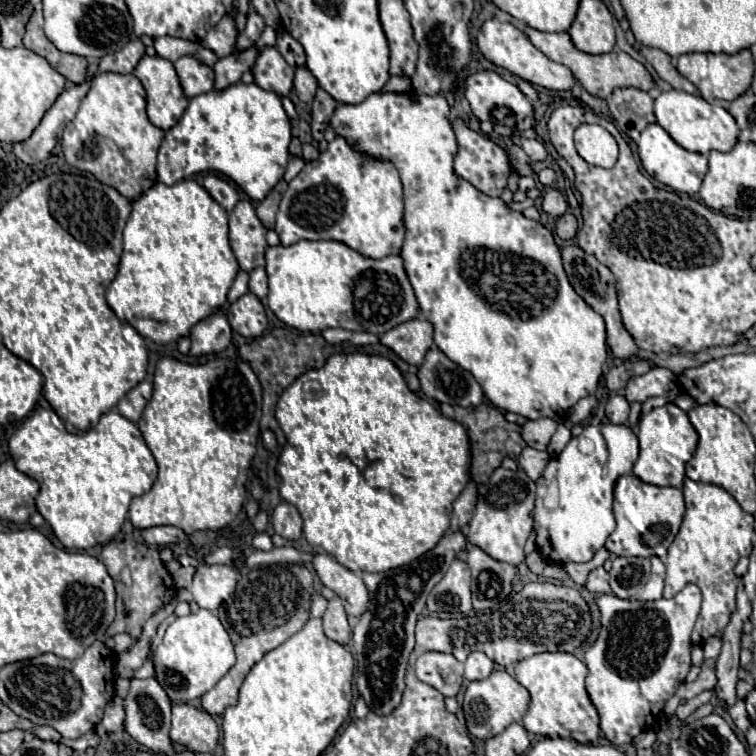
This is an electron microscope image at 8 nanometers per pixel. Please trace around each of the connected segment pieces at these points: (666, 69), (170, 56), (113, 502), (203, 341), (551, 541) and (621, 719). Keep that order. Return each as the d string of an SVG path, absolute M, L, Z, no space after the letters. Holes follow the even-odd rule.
M642 47L640 53L642 53L644 59L656 69L656 73L658 73L664 81L668 81L674 89L682 89L682 91L688 91L688 93L692 93L692 95L698 93L698 89L696 89L688 79L684 79L684 77L680 77L680 75L676 73L676 69L674 69L670 57L668 57L664 51L654 49L654 47Z
M162 37L162 39L154 39L154 49L160 57L168 59L168 61L178 61L184 55L194 55L198 45L184 41L184 39L174 39L174 37Z
M38 407L10 437L10 457L18 471L40 483L40 493L36 497L38 513L50 523L54 535L66 549L92 549L94 545L108 543L122 529L132 497L148 493L158 475L158 465L144 443L140 429L118 411L104 413L94 429L72 435L64 429L64 423L54 411Z
M216 311L214 315L202 319L202 323L192 327L190 333L190 355L202 357L210 353L222 353L232 339L232 329L222 311Z
M574 437L566 449L556 455L544 477L538 479L538 491L536 491L536 509L532 511L532 519L534 519L534 531L536 531L536 547L538 551L552 563L558 563L558 565L566 565L566 563L586 563L594 557L594 553L604 547L606 539L610 537L610 533L614 531L616 527L616 521L614 521L613 514L613 502L614 502L614 486L606 487L604 483L604 465L606 465L606 451L602 449L602 441L600 441L600 447L592 453L582 453L580 451L580 439ZM550 477L556 477L556 485L558 485L558 501L552 509L548 509L544 505L544 497L546 497L546 489L548 489L548 481Z
M686 585L672 599L658 601L626 601L616 595L600 595L596 597L602 615L602 631L596 643L586 651L586 691L590 695L592 705L598 711L600 729L604 737L620 747L632 743L636 735L644 729L652 729L658 721L666 701L676 693L676 687L684 683L684 677L690 669L690 633L694 629L698 611L700 611L700 591L696 585Z

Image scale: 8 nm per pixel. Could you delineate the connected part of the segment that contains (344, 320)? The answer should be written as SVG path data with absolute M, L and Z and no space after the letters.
M298 241L290 247L268 247L266 273L270 287L268 307L282 323L300 331L320 333L332 327L346 327L382 335L398 323L404 323L406 319L414 319L418 315L418 303L398 255L384 259L366 259L338 241Z

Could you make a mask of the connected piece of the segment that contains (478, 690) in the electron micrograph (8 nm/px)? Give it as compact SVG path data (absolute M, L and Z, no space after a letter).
M492 671L488 679L472 681L464 693L462 707L466 713L468 731L482 741L492 739L494 735L502 733L510 723L520 723L528 709L528 703L530 693L514 677L510 677L506 671Z

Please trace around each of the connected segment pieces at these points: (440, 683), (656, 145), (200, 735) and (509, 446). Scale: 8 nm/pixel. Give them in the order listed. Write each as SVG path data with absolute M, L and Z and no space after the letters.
M422 653L416 661L416 677L438 689L444 697L456 697L464 681L464 665L446 653Z
M652 123L642 131L638 139L638 157L648 175L652 175L656 181L660 181L666 187L672 187L676 193L688 193L690 197L698 193L702 179L708 171L708 159L704 155L682 149L658 123Z
M172 705L170 737L174 743L184 745L192 753L214 753L214 749L218 745L218 735L220 735L218 725L206 711L190 707L190 705Z
M482 403L480 407L472 407L472 409L466 409L466 407L460 407L460 405L442 405L440 411L458 421L466 433L468 433L468 439L470 439L470 447L472 447L472 467L470 467L470 475L476 483L484 483L486 479L490 479L490 475L502 465L502 459L504 457L510 457L510 459L518 459L518 455L522 453L522 449L526 447L522 435L520 435L520 425L514 425L514 423L508 423L502 415L502 411L498 411L494 405L486 405Z

